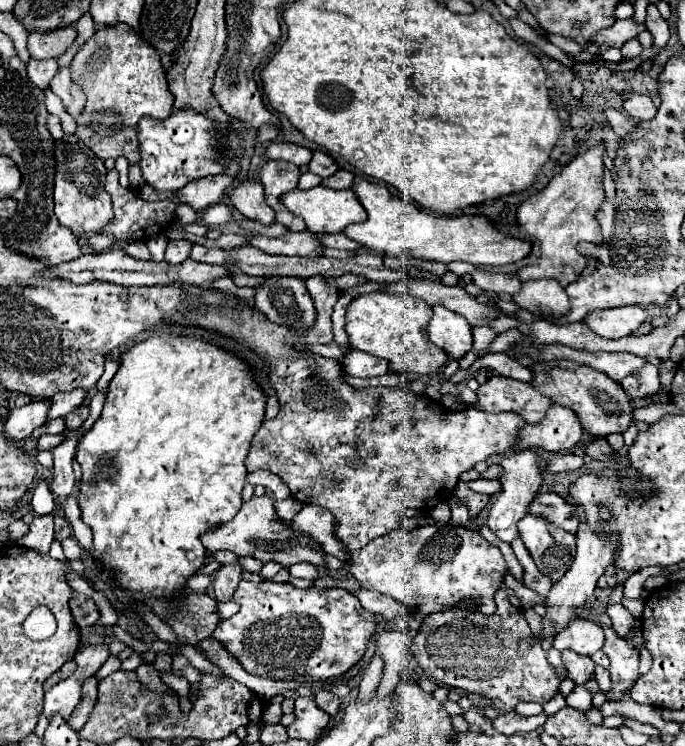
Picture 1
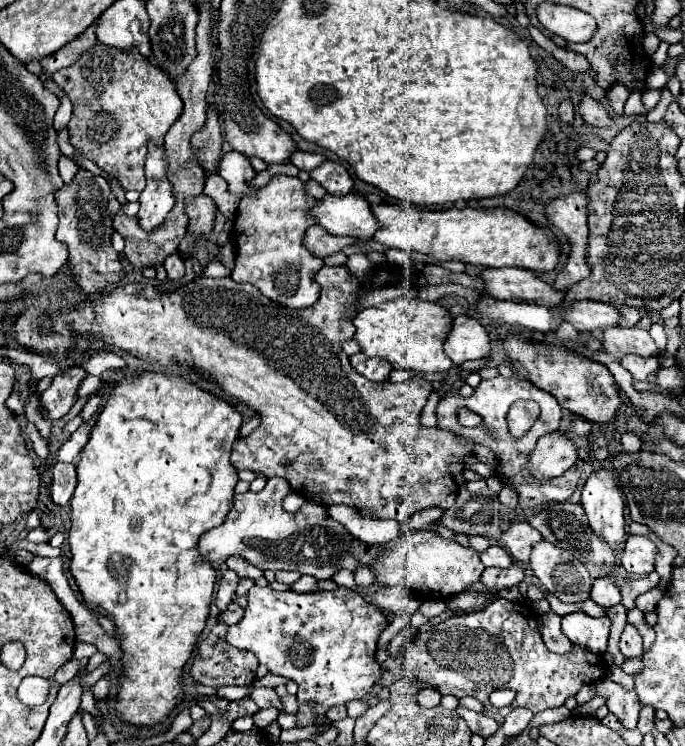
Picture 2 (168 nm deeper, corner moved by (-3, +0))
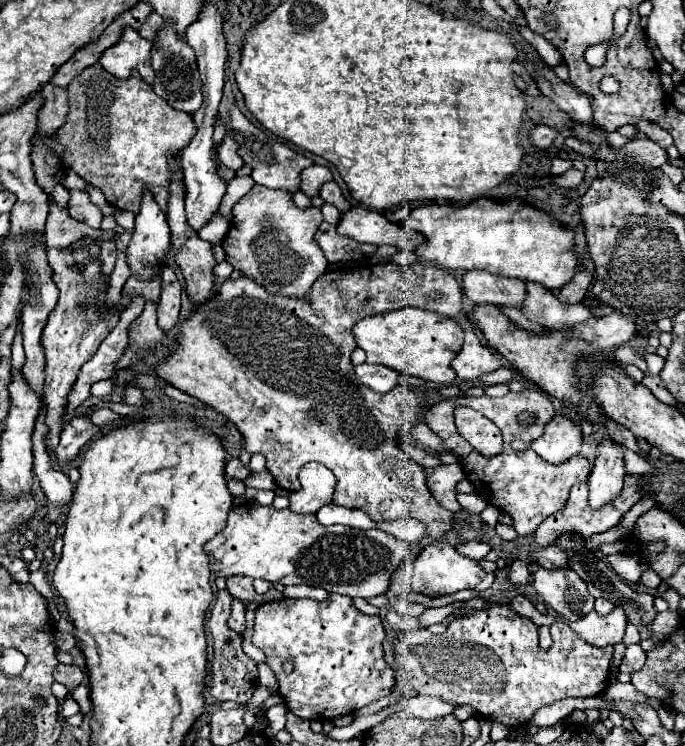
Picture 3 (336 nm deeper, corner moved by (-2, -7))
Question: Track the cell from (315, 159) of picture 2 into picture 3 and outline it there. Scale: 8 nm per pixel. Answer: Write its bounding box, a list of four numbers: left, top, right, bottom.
[300,165,332,197]

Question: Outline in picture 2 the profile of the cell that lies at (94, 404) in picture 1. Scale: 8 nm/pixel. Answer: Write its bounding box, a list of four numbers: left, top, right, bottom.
[51,464,77,506]

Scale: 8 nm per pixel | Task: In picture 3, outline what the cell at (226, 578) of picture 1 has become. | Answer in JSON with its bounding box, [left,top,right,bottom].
[210,589,258,703]

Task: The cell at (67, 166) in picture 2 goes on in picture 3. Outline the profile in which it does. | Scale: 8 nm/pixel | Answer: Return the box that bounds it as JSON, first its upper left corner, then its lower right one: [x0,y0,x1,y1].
[68,189,102,229]

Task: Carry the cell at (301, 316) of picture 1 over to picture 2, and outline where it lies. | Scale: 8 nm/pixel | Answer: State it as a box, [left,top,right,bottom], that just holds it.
[231,174,323,306]

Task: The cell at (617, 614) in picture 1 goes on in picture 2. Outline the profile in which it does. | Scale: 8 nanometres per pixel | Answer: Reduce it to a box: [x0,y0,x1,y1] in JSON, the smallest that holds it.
[619,624,643,658]

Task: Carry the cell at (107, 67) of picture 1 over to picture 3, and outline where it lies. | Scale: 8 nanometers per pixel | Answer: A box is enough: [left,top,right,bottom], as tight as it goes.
[54,63,196,213]

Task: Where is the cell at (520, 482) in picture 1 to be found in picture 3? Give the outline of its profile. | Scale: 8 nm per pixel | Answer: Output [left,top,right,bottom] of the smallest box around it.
[532,415,582,465]

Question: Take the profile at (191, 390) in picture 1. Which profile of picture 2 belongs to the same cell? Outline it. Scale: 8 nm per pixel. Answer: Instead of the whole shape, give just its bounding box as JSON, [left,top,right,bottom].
[69,374,243,728]

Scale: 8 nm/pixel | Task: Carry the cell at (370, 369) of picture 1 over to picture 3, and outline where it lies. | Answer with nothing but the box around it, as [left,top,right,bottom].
[354,363,400,393]

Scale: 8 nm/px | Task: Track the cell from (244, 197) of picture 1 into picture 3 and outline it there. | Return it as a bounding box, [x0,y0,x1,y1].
[218,135,244,173]

